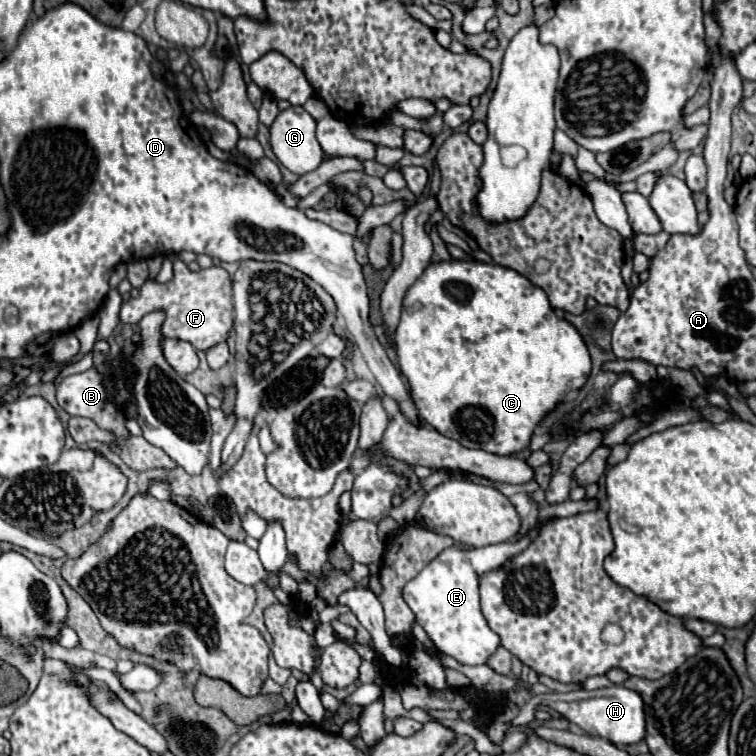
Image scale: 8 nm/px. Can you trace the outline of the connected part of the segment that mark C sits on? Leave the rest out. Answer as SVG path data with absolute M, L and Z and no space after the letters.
M453 259L453 261L443 261L443 263L431 263L425 269L425 273L409 287L409 291L405 295L401 321L399 321L397 333L395 333L395 343L397 343L399 369L409 383L411 397L413 397L413 403L415 403L419 415L431 427L435 427L441 435L457 439L465 447L485 449L495 455L513 455L513 453L521 453L523 449L527 449L535 427L541 423L541 419L545 419L547 411L555 409L563 401L563 397L567 395L567 389L581 389L591 373L591 359L589 359L589 351L587 351L583 337L575 331L575 327L567 319L561 319L555 315L553 307L547 301L545 291L535 287L523 275L519 275L517 271L511 271L509 267L481 263L481 261Z

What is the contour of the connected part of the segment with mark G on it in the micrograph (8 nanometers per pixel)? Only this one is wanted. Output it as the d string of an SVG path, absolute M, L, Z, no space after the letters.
M303 107L281 111L269 131L273 153L289 171L305 175L323 161L323 149L315 139L315 119Z

